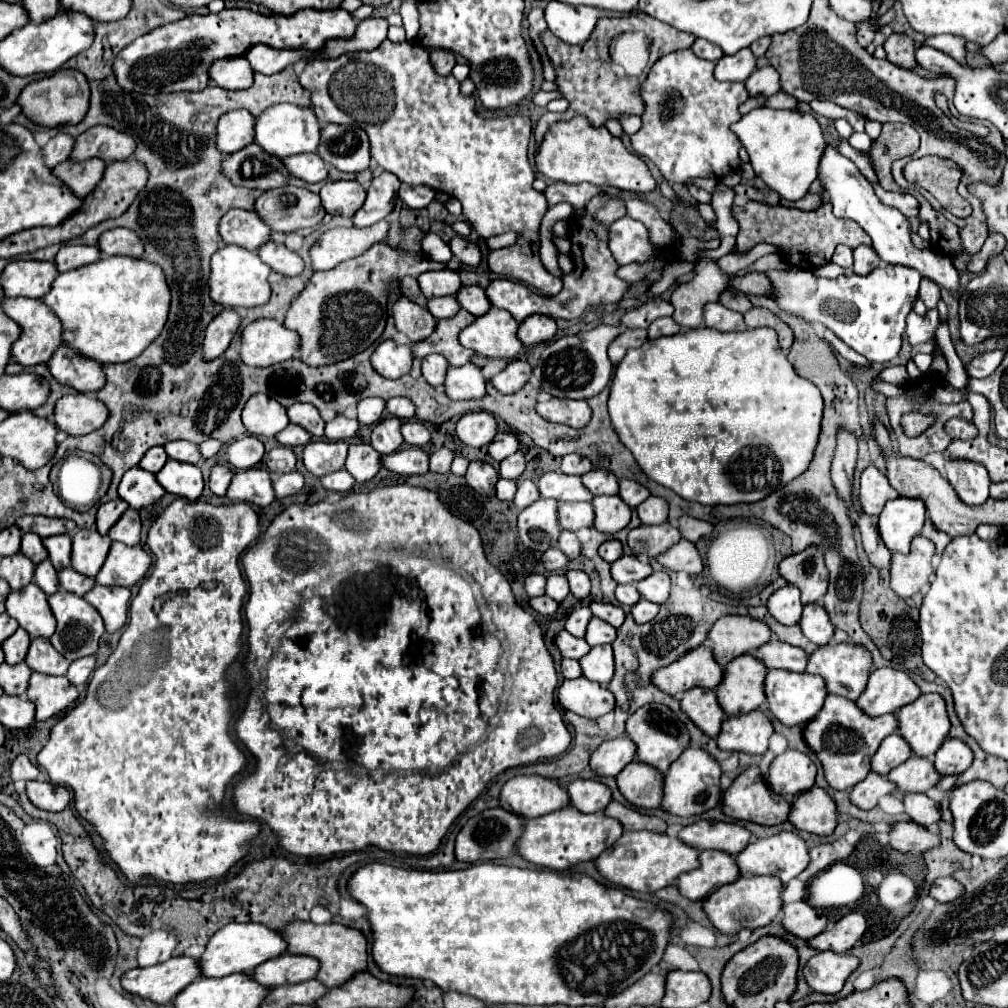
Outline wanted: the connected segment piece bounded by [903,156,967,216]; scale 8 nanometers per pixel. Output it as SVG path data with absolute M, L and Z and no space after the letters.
M929 156L929 158L917 158L911 160L905 168L903 174L909 182L923 186L929 190L943 208L957 216L967 214L965 198L959 196L957 184L961 178L961 168L955 166L951 160L939 158L939 156Z

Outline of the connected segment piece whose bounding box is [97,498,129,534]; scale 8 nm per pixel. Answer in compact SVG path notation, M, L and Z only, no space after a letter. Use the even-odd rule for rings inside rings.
M121 498L101 504L101 506L99 506L99 512L97 512L97 530L99 530L101 534L107 534L107 530L121 518L121 514L123 514L127 508L129 508L129 506L127 506L125 500L121 500Z

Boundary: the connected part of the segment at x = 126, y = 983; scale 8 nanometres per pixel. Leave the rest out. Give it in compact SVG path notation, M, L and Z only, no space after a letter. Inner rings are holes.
M175 956L167 962L149 968L133 968L123 974L121 986L155 1004L169 1004L173 996L187 988L195 978L201 978L201 968L191 956Z

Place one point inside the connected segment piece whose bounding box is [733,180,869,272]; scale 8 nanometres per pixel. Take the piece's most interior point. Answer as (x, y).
(807, 240)

